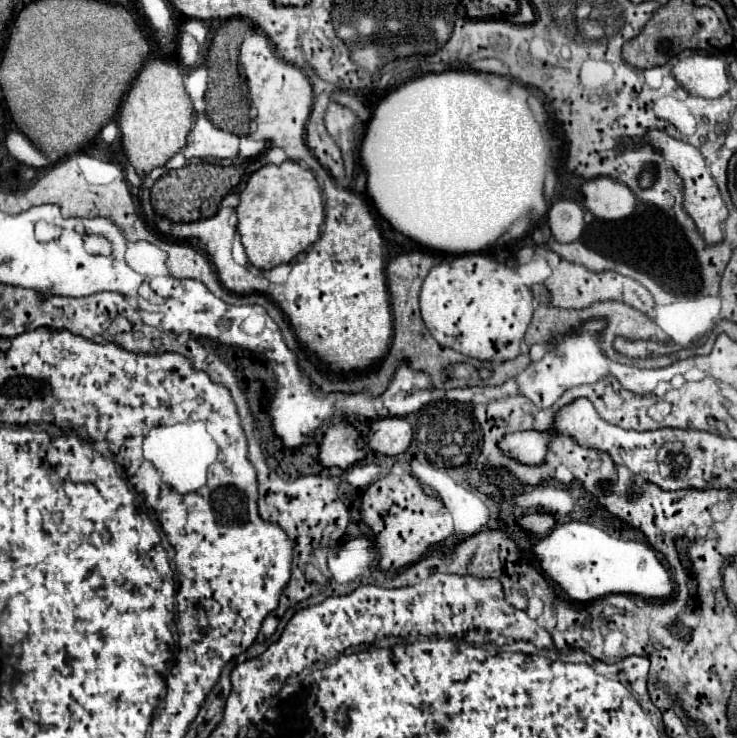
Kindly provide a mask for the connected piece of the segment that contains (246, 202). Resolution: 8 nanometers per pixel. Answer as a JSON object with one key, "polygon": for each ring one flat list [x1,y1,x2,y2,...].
{"polygon":[[295,161,265,165,251,175,237,205,237,231,247,259,261,271,271,271,281,263,291,263,301,251,319,239,323,215,321,189,313,173]]}

